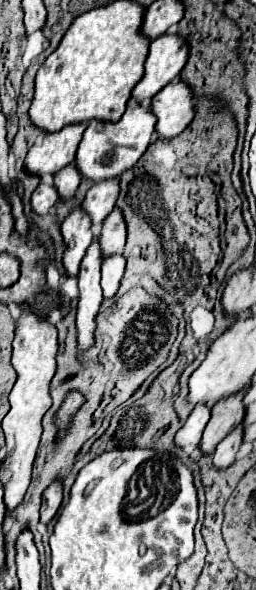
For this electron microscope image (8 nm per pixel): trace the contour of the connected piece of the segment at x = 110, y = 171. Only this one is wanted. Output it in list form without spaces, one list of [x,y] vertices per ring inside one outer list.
[[[143,106],[127,108],[121,120],[113,124],[93,120],[87,124],[87,130],[83,132],[83,140],[75,156],[75,168],[83,178],[89,178],[91,182],[103,182],[105,178],[119,178],[123,172],[133,168],[137,160],[143,156],[143,152],[151,142],[153,132],[155,132],[155,116],[151,114],[149,108]]]

